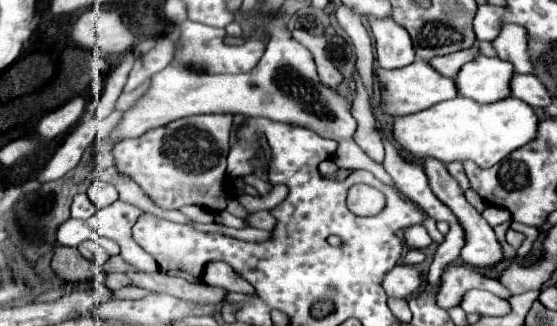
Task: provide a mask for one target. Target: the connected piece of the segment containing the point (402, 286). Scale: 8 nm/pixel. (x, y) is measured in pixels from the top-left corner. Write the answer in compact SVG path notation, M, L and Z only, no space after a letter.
M396 265L382 279L382 287L388 293L388 297L404 297L404 299L414 295L420 283L422 283L420 273L412 265Z

